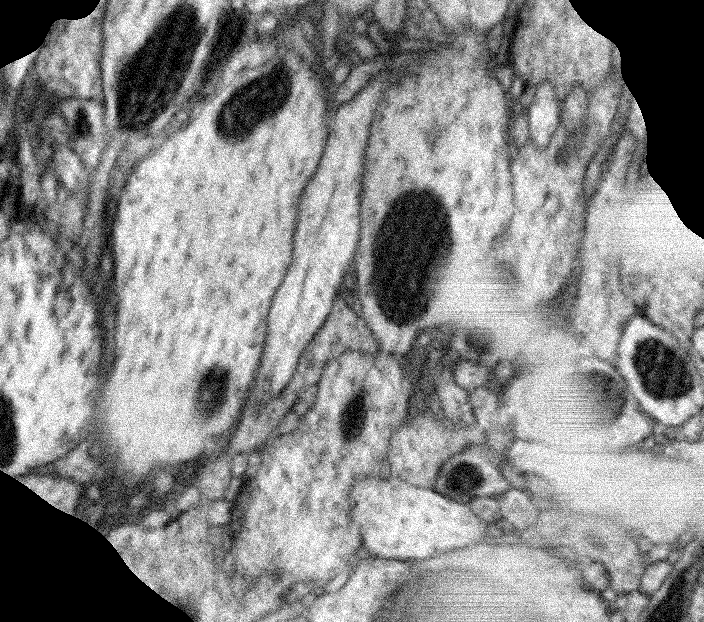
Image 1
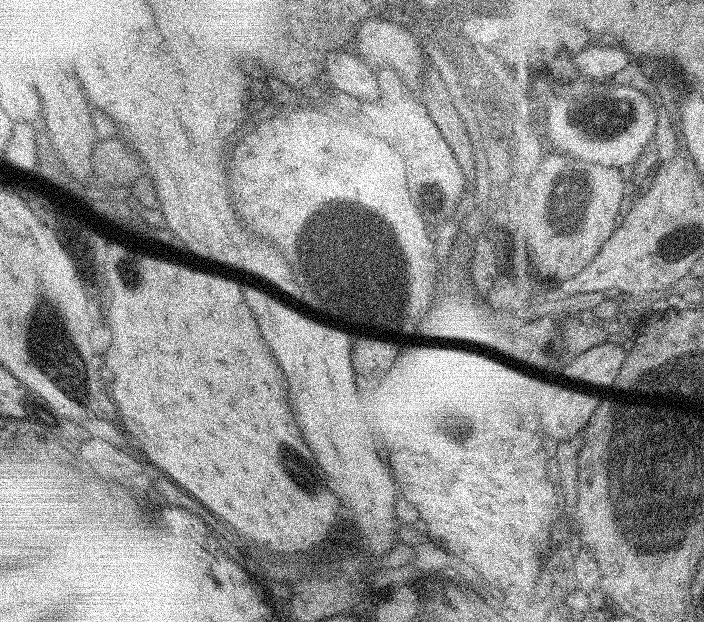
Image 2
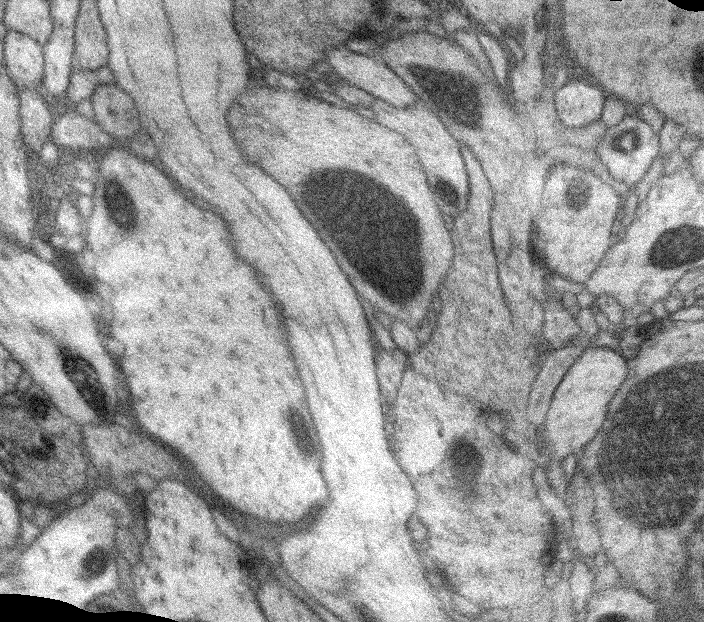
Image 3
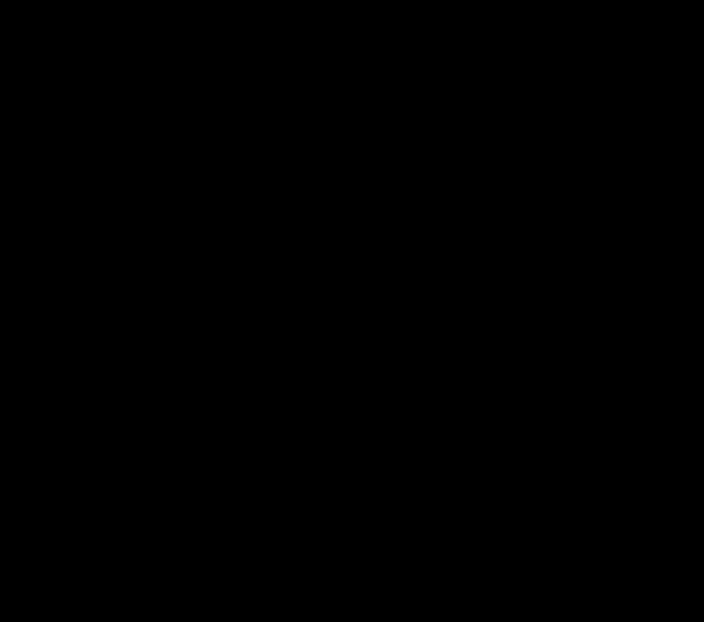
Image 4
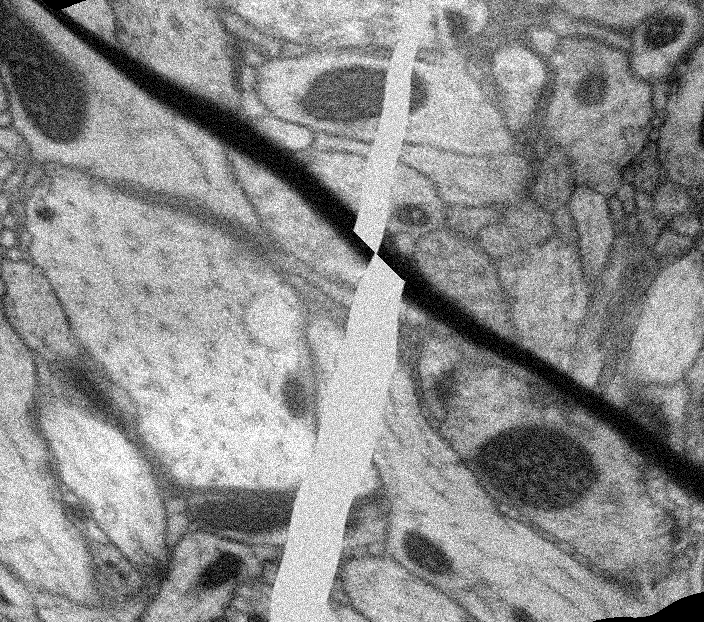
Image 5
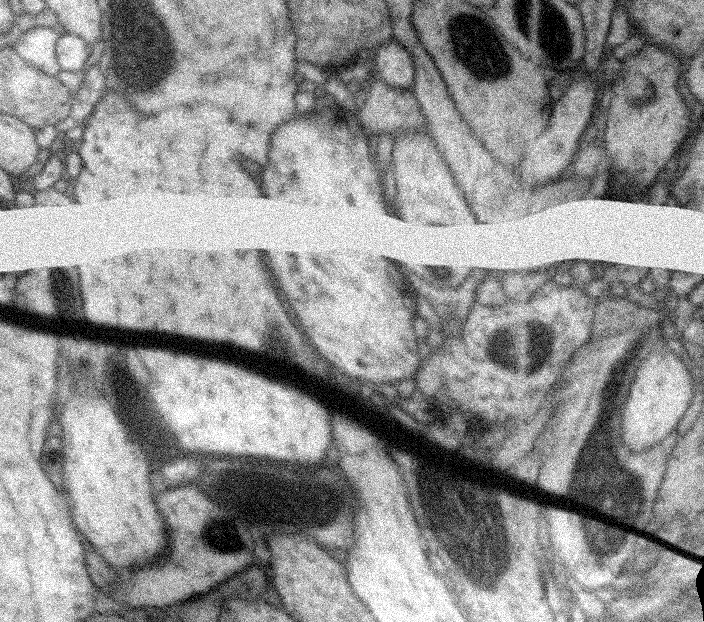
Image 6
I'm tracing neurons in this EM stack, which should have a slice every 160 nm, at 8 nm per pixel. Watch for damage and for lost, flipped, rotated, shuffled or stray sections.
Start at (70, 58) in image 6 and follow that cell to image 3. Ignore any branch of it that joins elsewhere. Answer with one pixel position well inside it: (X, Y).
(65, 6)

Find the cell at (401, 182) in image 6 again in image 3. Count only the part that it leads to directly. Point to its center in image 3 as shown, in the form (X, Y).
(440, 154)

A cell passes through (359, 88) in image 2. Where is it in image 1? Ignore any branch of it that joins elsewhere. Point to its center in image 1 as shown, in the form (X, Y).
(544, 114)

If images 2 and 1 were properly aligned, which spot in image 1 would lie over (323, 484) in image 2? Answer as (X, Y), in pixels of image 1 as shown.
(217, 397)

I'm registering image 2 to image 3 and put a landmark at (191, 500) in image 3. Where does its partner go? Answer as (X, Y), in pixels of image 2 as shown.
(202, 524)

